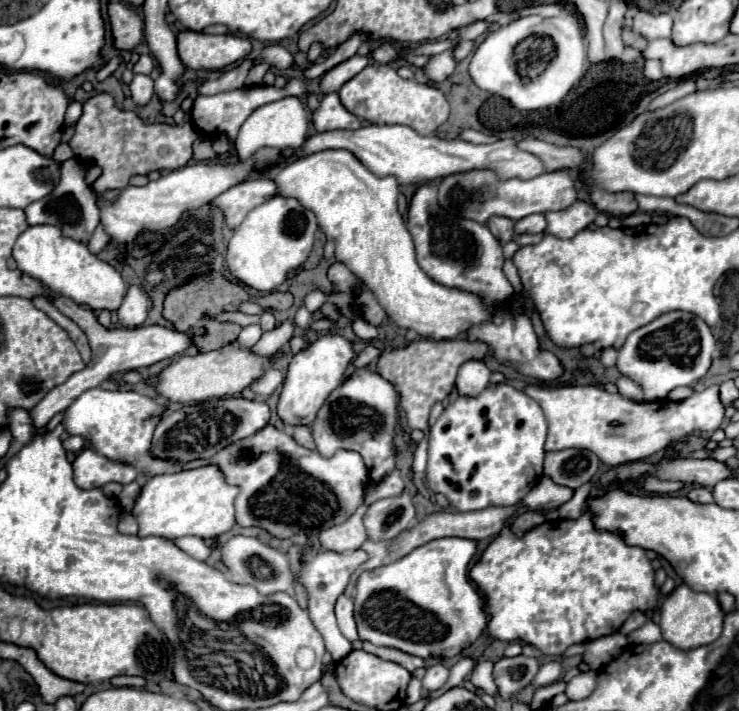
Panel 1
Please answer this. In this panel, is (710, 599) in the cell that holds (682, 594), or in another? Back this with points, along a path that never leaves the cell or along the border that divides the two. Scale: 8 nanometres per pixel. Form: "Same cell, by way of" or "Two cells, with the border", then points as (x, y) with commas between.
Same cell, by way of (694, 604)

